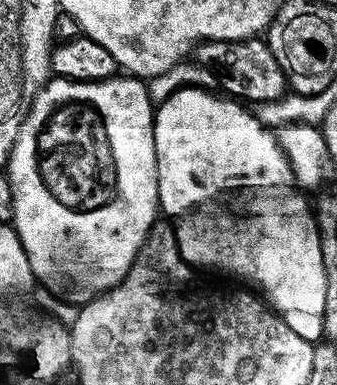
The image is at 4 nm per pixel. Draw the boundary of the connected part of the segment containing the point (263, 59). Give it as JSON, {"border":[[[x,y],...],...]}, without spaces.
{"border":[[[261,37],[248,38],[245,42],[200,42],[196,47],[197,54],[197,65],[209,70],[213,81],[219,82],[231,99],[261,104],[274,102],[287,93],[284,72],[280,72],[276,56],[272,56]]]}

